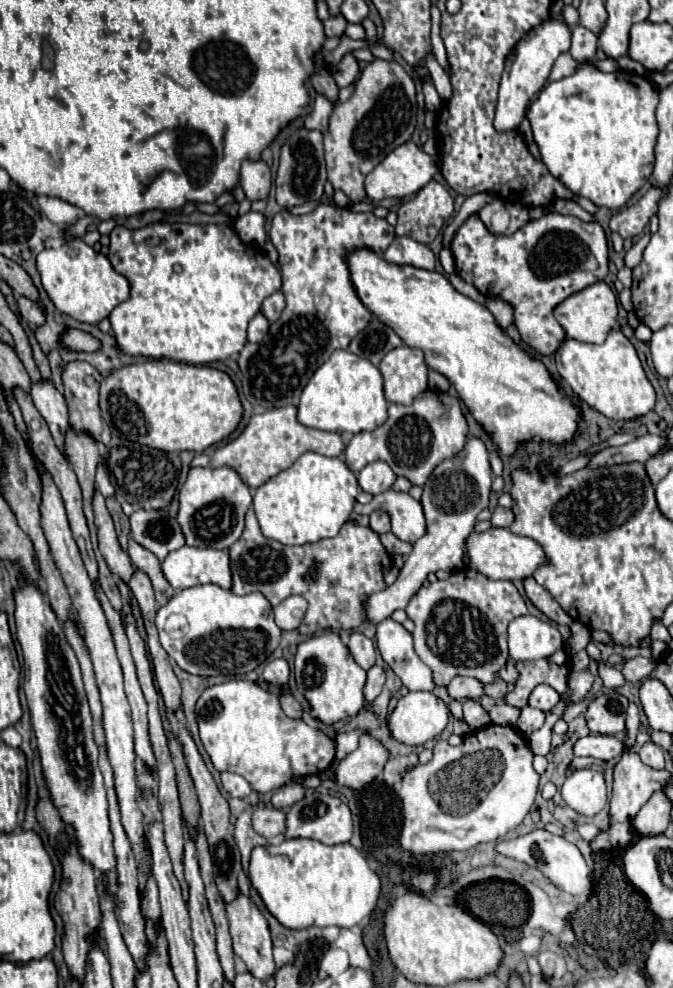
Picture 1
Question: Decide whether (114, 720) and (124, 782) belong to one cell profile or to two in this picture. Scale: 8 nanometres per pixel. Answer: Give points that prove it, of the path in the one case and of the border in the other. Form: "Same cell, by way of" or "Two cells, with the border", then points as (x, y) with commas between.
Same cell, by way of (126, 752)

